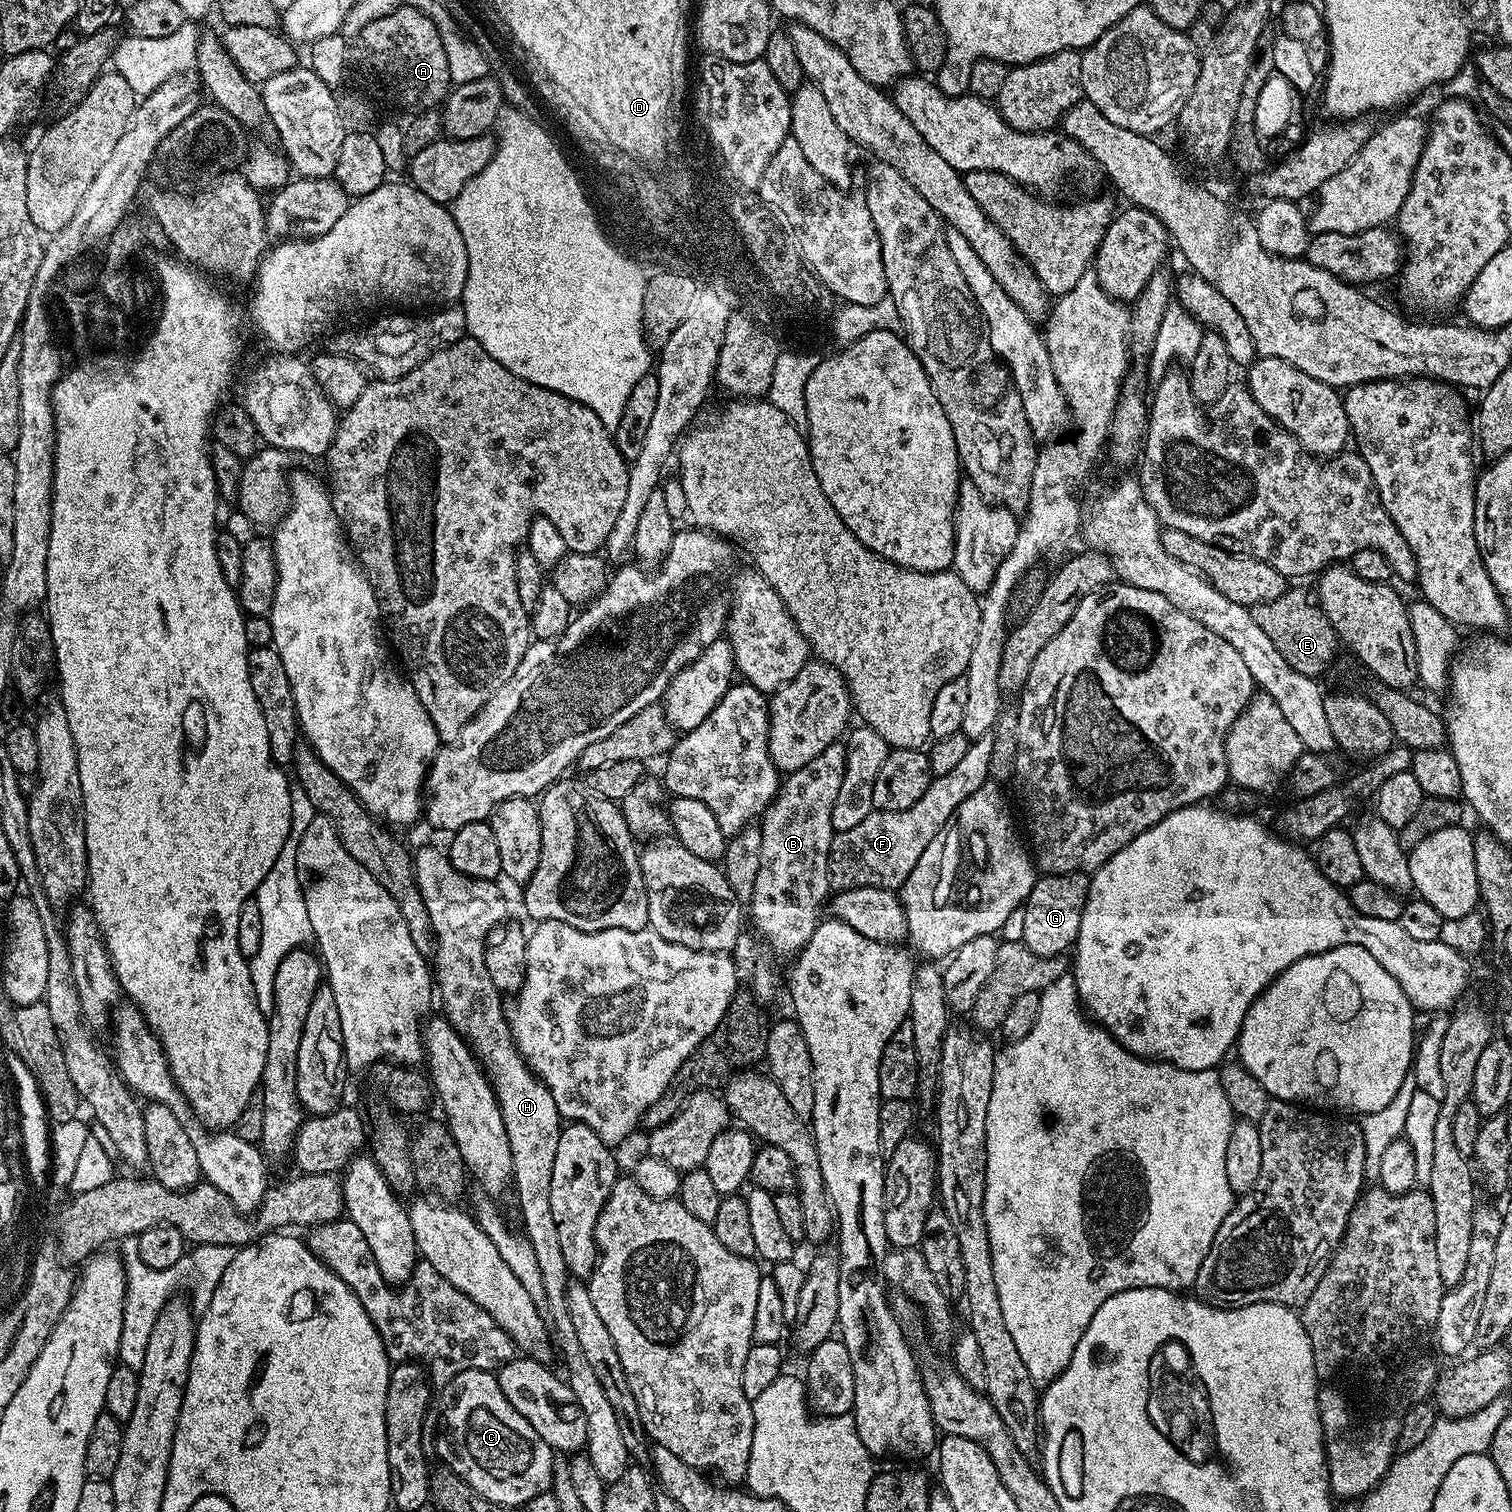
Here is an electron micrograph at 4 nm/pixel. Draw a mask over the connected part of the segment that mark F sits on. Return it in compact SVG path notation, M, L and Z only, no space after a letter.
M993 733L973 741L958 765L947 774L933 777L925 794L910 809L873 810L853 829L835 833L827 860L829 887L836 892L856 887L902 888L926 846L947 827L958 806L989 781L992 746Z

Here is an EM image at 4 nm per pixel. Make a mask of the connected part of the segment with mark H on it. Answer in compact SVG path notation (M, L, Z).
M443 847L415 850L414 865L417 888L429 911L429 926L435 937L434 984L438 989L438 1000L444 1003L443 1015L451 1019L454 1030L466 1041L482 1065L488 1083L492 1085L492 1093L496 1095L512 1155L511 1187L514 1192L516 1188L516 1204L520 1207L520 1220L524 1223L522 1231L528 1237L530 1246L534 1246L534 1254L538 1258L543 1303L548 1304L546 1316L551 1329L553 1326L556 1330L560 1350L568 1366L567 1386L578 1406L582 1406L582 1414L586 1414L586 1454L590 1462L594 1462L598 1478L611 1482L624 1476L624 1471L630 1467L630 1454L626 1450L626 1442L622 1442L622 1430L618 1426L614 1406L610 1406L610 1398L606 1398L602 1382L594 1378L594 1370L590 1370L590 1362L586 1362L582 1355L582 1346L578 1346L574 1322L570 1322L570 1273L566 1258L562 1258L558 1226L554 1226L554 1214L550 1210L550 1182L562 1117L558 1106L554 1106L554 1098L550 1098L550 1090L546 1090L544 1083L528 1069L514 1042L505 1001L500 1001L502 993L491 982L483 958L486 938L509 919L508 904L496 880L475 880L454 870Z

